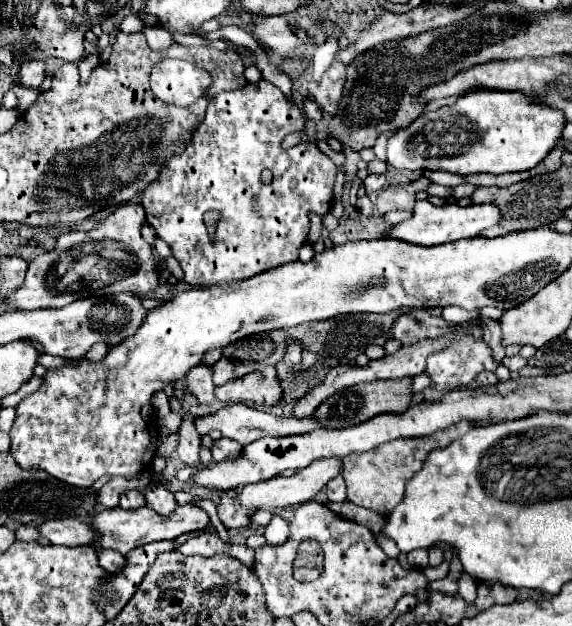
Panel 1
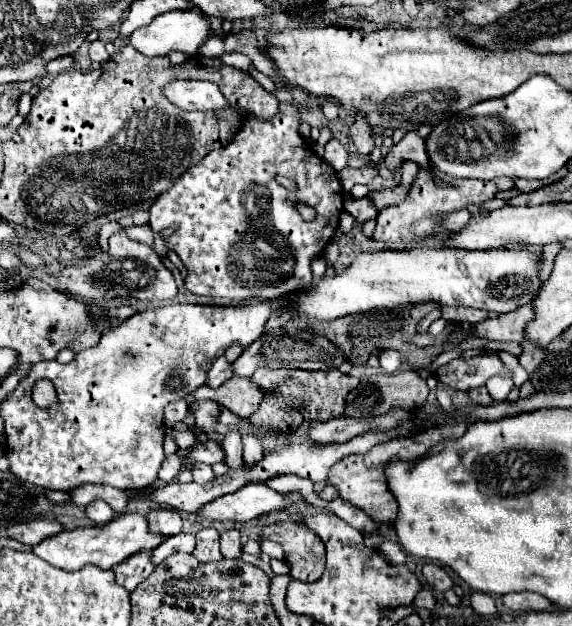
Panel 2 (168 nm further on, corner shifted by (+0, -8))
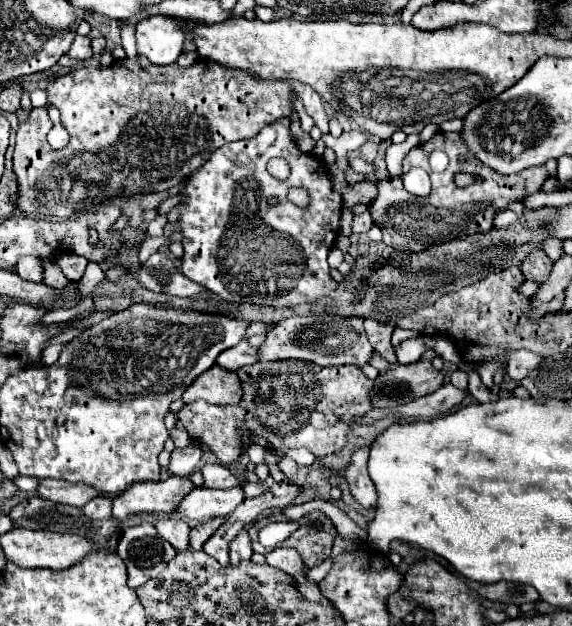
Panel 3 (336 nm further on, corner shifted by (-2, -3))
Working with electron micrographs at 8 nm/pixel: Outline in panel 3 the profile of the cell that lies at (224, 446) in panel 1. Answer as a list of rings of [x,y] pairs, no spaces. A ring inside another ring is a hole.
[[[190,444],[186,448],[174,448],[174,452],[170,454],[168,472],[174,476],[188,476],[196,470],[200,456],[202,456],[202,448],[196,444]]]

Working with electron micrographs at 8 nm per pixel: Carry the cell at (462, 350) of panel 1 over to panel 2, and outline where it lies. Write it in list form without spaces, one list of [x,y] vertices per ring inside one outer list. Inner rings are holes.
[[[496,355],[454,359],[442,369],[446,369],[448,375],[440,377],[440,383],[456,391],[468,391],[468,389],[484,385],[494,375],[506,375],[506,367]]]

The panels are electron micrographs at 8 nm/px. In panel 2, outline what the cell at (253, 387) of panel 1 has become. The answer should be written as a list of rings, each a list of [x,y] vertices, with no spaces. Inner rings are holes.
[[[232,377],[218,391],[212,391],[208,387],[198,387],[194,391],[194,397],[198,401],[202,399],[212,399],[230,409],[238,417],[248,417],[258,411],[262,399],[264,399],[264,389],[256,385],[252,379],[246,377]]]

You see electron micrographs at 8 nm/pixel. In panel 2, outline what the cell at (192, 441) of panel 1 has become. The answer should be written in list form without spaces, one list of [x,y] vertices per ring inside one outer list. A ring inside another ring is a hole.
[[[192,463],[192,465],[190,465],[190,471],[192,471],[192,475],[194,475],[194,481],[200,483],[200,485],[204,485],[204,483],[208,483],[208,481],[212,481],[212,479],[216,477],[216,475],[212,473],[212,467],[206,465],[206,463]]]

